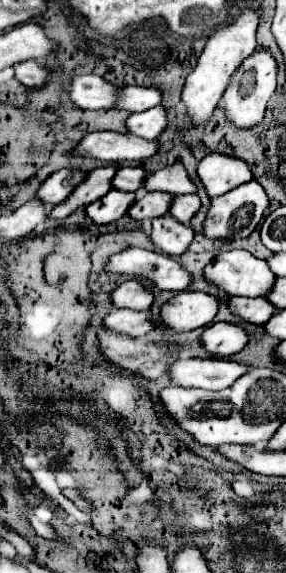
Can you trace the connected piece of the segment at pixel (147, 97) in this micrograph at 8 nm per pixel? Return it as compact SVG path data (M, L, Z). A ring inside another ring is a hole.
M132 84L122 90L122 98L116 104L116 108L128 110L128 112L142 112L152 106L158 106L162 102L162 96L164 96L164 92L158 86Z

